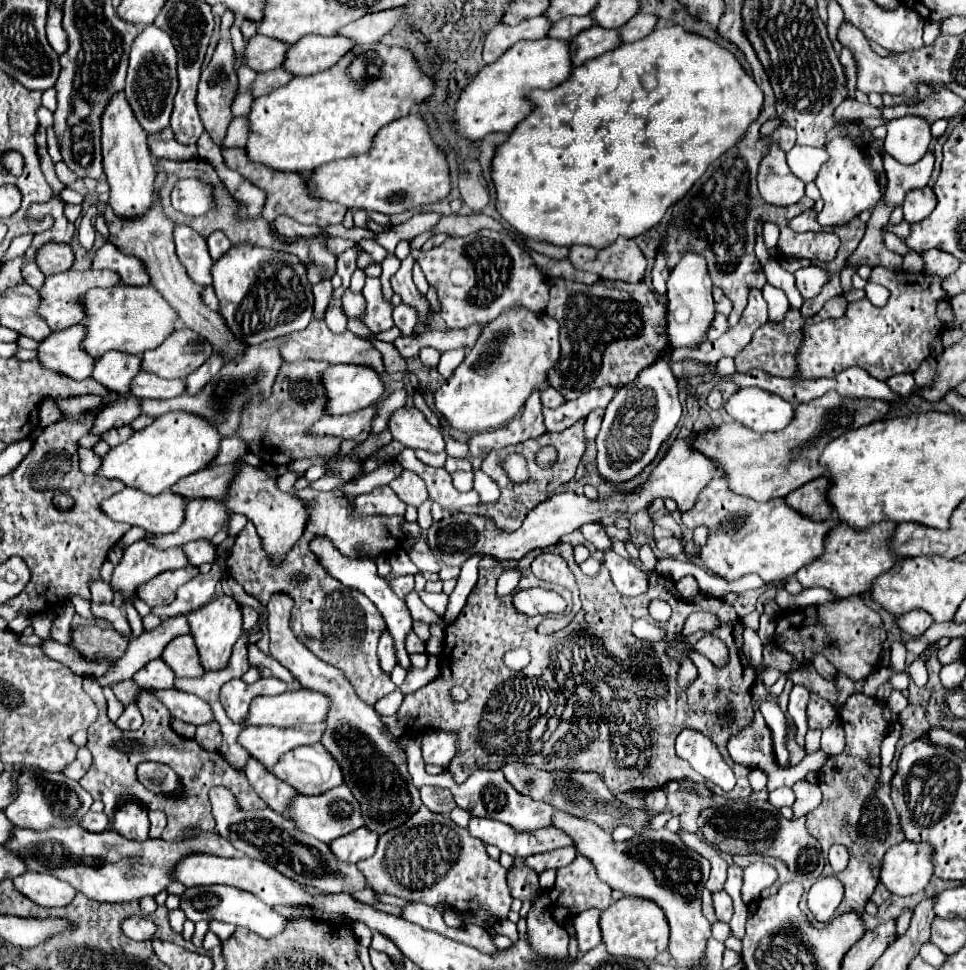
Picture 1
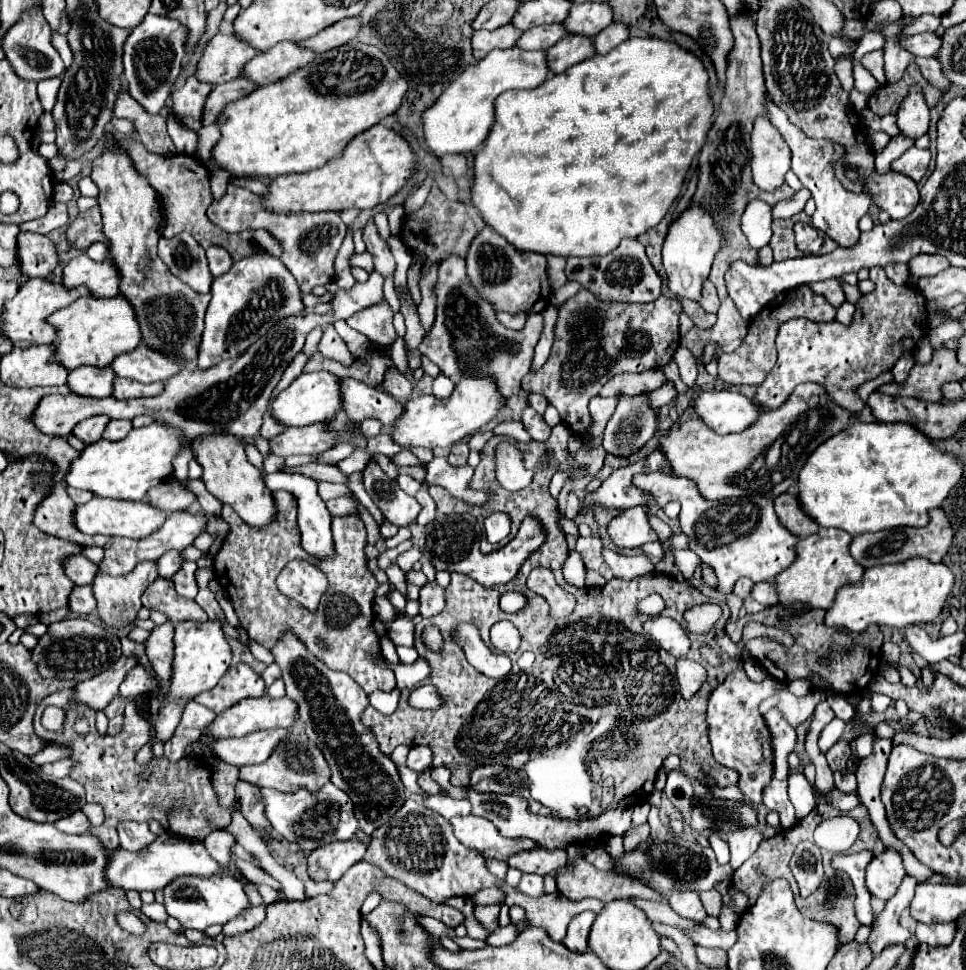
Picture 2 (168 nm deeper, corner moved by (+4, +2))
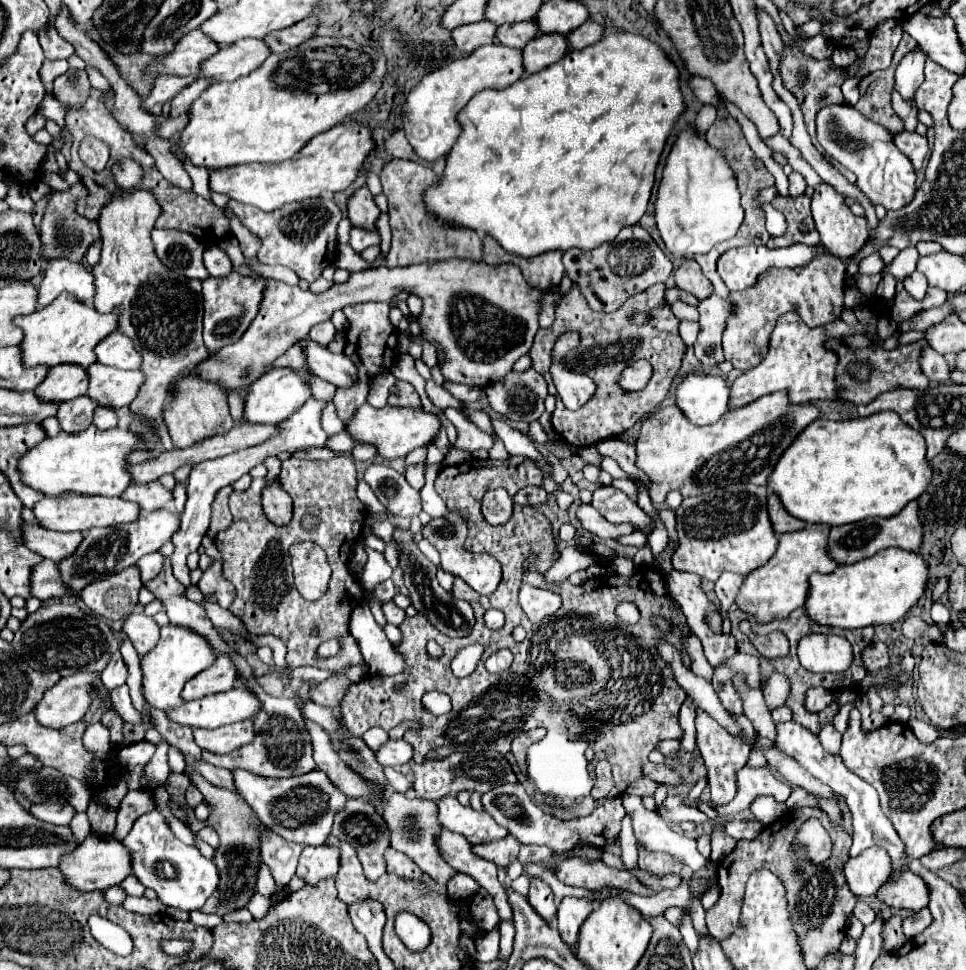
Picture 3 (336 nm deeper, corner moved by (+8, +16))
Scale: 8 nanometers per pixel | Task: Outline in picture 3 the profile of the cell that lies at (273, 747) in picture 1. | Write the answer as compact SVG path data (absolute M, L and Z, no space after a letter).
M241 720L235 724L213 728L213 730L195 728L193 736L199 748L205 748L213 754L227 754L255 740L255 730L253 730L251 720Z

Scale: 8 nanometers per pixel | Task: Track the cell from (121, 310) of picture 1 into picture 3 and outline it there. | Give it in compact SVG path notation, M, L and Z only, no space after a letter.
M69 292L57 296L47 308L39 308L27 316L17 316L15 324L21 326L25 332L21 348L23 348L23 362L27 366L37 364L57 366L63 362L73 362L85 368L95 362L95 344L99 344L103 336L109 336L119 326L115 314L99 314L95 312L93 306L75 300L75 296L71 296Z

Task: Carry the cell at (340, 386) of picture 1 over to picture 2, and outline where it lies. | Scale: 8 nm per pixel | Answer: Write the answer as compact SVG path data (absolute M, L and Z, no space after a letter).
M303 372L297 376L289 388L281 390L271 402L271 416L291 428L291 426L309 426L333 418L339 410L339 378L329 372Z

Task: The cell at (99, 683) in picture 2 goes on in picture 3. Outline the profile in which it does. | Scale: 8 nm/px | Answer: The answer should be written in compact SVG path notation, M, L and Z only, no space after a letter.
M75 672L49 688L37 704L37 720L47 728L65 728L79 722L93 700L91 684L99 680L93 672Z

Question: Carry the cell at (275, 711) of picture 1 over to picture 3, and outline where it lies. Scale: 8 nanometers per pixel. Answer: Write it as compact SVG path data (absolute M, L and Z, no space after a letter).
M237 684L227 692L217 692L173 708L169 712L169 718L191 728L219 728L223 724L233 724L255 716L259 708L261 704L255 692L243 684Z

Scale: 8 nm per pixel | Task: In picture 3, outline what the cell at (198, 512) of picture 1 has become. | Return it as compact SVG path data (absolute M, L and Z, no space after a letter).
M155 510L149 514L143 514L139 520L131 524L119 524L113 528L91 528L85 532L85 538L81 546L75 550L73 556L59 562L59 570L63 574L63 582L73 590L81 592L87 584L95 580L103 580L105 576L111 576L123 568L133 566L141 556L159 550L171 536L179 530L179 514L169 510Z

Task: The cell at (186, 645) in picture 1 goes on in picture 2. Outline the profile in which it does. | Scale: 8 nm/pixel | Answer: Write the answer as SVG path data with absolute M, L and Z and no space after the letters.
M165 622L163 626L155 626L145 640L145 650L151 668L155 670L159 680L167 680L171 676L171 654L173 654L173 624Z

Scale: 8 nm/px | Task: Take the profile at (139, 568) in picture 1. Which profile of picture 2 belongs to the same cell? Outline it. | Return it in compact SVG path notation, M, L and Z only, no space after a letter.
M143 562L127 576L113 578L97 574L93 580L93 596L101 622L119 630L133 624L141 608L141 596L155 578L155 562Z

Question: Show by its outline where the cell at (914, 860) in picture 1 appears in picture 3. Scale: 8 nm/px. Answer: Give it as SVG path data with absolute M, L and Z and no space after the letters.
M867 848L857 858L849 858L843 872L851 892L859 898L867 898L887 882L891 874L891 858L883 848Z

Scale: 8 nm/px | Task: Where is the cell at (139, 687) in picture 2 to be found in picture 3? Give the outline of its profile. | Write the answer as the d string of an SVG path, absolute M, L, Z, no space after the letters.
M115 652L107 664L107 668L101 672L101 682L107 690L113 690L127 680L127 664L121 658L121 652Z

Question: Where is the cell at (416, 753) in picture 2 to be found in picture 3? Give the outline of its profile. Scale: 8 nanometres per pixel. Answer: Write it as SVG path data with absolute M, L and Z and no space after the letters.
M389 740L381 750L377 752L377 760L383 766L403 766L413 760L413 746L405 740Z

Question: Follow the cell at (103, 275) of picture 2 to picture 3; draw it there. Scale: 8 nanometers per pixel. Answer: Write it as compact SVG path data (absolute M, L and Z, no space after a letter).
M67 258L51 260L45 268L45 278L39 286L39 308L51 304L63 290L71 292L81 302L93 300L93 272L85 266L85 262L71 262Z

